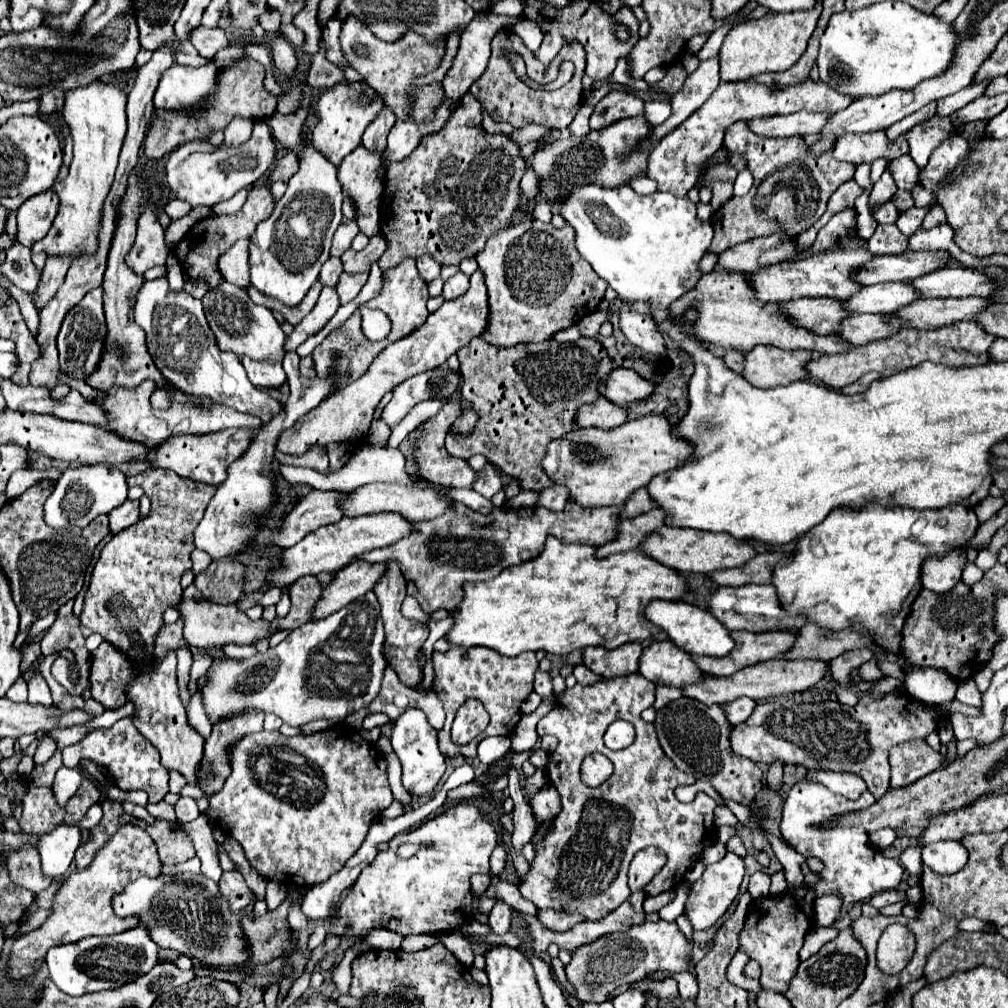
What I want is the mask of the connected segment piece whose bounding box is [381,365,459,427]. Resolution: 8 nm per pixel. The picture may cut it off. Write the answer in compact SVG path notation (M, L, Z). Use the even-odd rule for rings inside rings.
M439 365L433 371L419 373L397 385L393 389L393 399L383 409L381 419L389 427L395 427L419 401L429 397L451 397L457 389L459 389L459 375L451 373L447 365Z

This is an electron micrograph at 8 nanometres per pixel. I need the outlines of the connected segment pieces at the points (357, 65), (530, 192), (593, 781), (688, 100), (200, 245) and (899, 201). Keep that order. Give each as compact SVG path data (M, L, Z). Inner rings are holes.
M349 15L343 23L343 31L341 31L341 49L343 55L347 59L347 63L375 89L381 93L385 105L395 113L397 119L405 121L405 119L413 119L417 123L421 121L433 121L433 113L435 109L443 103L445 95L443 95L443 87L439 81L429 83L429 85L417 85L417 79L433 73L439 65L441 59L445 57L445 43L447 39L441 37L435 43L429 43L423 35L415 33L415 31L407 31L401 39L397 41L381 41L379 37L373 35L373 31L367 27L365 21L357 19L355 15ZM361 43L367 45L369 55L367 57L357 57L353 53L353 47Z
M528 164L527 171L525 171L525 175L523 175L520 188L523 194L529 200L535 200L538 197L538 177L535 174L533 168L530 164Z
M595 753L595 755L585 757L585 761L581 765L581 773L583 773L583 781L589 787L597 787L597 785L601 785L601 781L605 781L613 773L613 765L605 755Z
M713 57L703 61L697 67L697 71L687 75L687 81L681 87L681 91L671 97L673 113L667 119L667 123L657 125L653 129L653 143L663 135L671 133L675 125L681 125L697 107L701 107L711 97L713 89L717 87L719 87L719 65L717 65L717 57Z
M253 185L249 189L249 197L247 197L247 203L243 205L243 209L235 215L215 215L215 217L207 217L203 221L199 221L193 229L191 229L191 235L181 239L177 245L175 245L175 255L181 263L181 267L185 271L191 269L191 279L193 281L203 281L209 285L209 289L215 289L217 285L225 283L219 267L217 267L217 261L219 257L231 249L239 239L245 239L245 237L251 237L255 233L255 227L265 221L271 213L273 213L273 207L275 207L275 201L269 193L269 187L265 185Z
M897 190L891 201L900 212L903 212L914 206L912 196L909 191Z

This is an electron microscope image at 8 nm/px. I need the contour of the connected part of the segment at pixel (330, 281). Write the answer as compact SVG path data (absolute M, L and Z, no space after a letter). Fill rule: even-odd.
M331 257L331 259L323 265L323 269L321 269L321 273L319 273L319 283L321 283L323 287L337 287L341 273L343 273L341 259L339 259L339 257Z

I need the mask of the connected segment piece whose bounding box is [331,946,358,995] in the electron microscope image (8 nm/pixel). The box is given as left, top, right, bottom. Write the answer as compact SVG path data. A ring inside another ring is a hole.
M355 946L350 947L345 951L344 958L341 963L331 971L333 983L335 983L339 991L344 995L349 994L349 987L352 979L351 964L357 955L358 953L356 952ZM347 969L349 969L349 971L347 971Z

